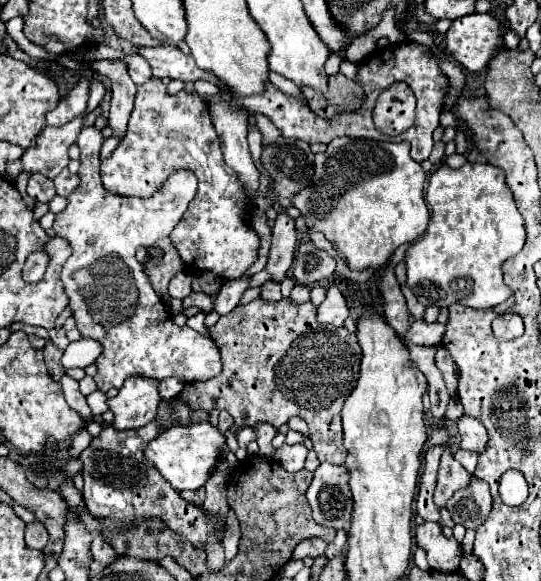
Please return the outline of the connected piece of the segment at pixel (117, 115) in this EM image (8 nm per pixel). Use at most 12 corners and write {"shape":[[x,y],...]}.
{"shape":[[97,60],[91,69],[111,78],[109,126],[125,136],[135,84],[121,61]]}

